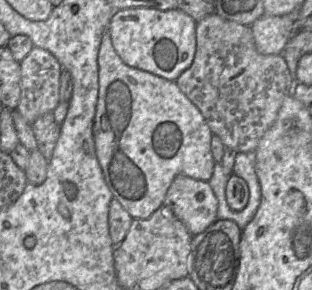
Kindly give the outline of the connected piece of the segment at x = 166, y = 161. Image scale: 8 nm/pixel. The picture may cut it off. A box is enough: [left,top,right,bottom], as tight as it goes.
[93,31,215,219]

